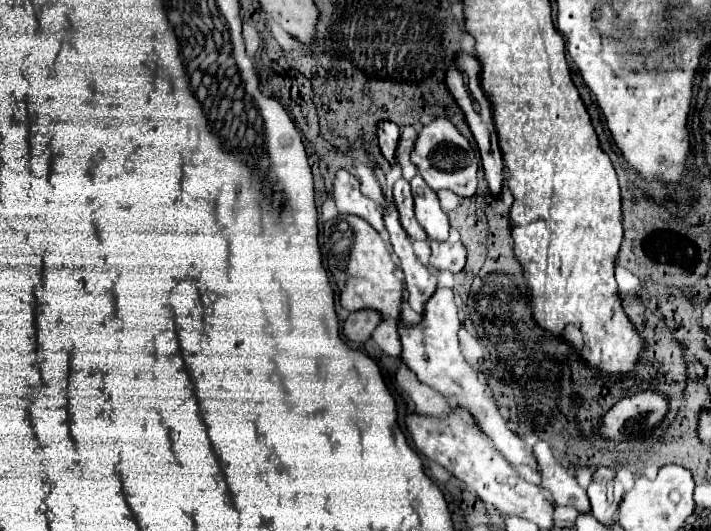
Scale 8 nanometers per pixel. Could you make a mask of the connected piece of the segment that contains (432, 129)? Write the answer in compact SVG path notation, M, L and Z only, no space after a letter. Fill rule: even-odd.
M437 117L435 121L423 127L423 131L415 141L411 159L419 167L421 177L433 191L449 189L459 197L471 197L477 189L477 169L479 169L477 151L447 117Z

